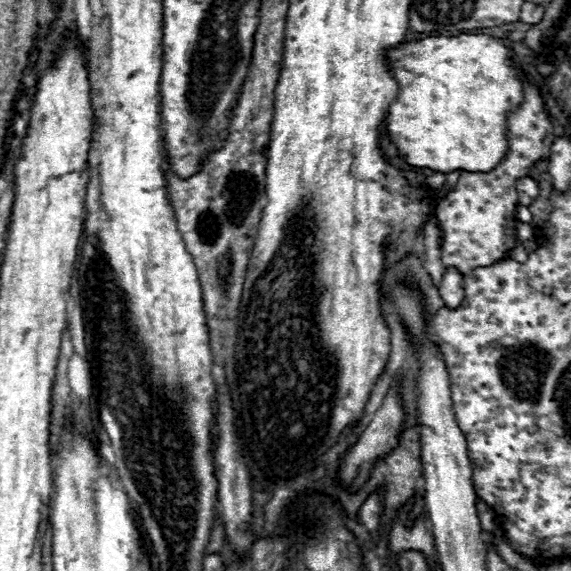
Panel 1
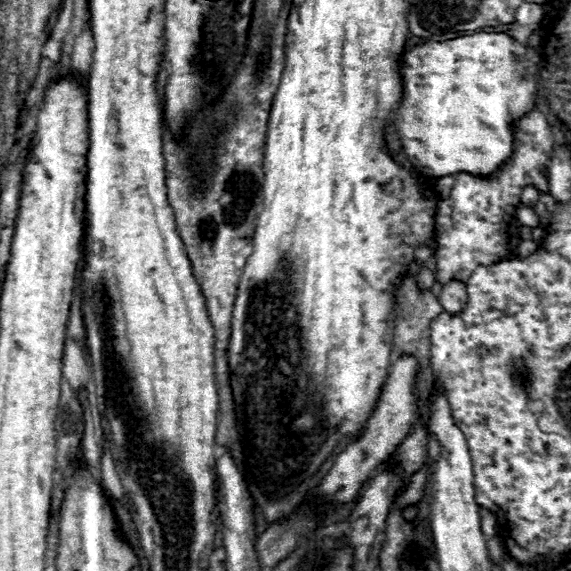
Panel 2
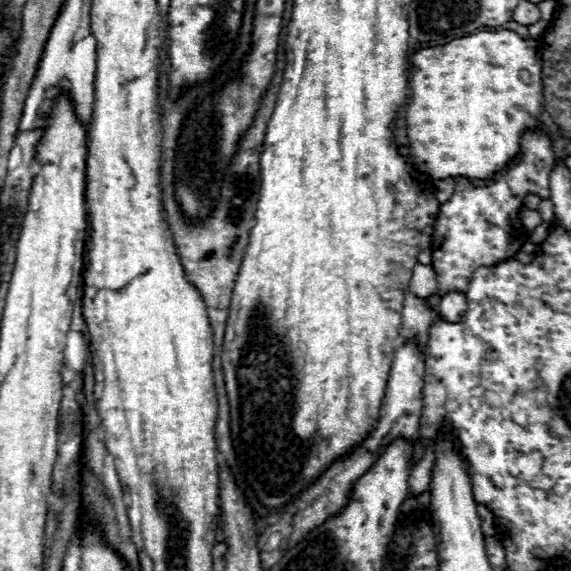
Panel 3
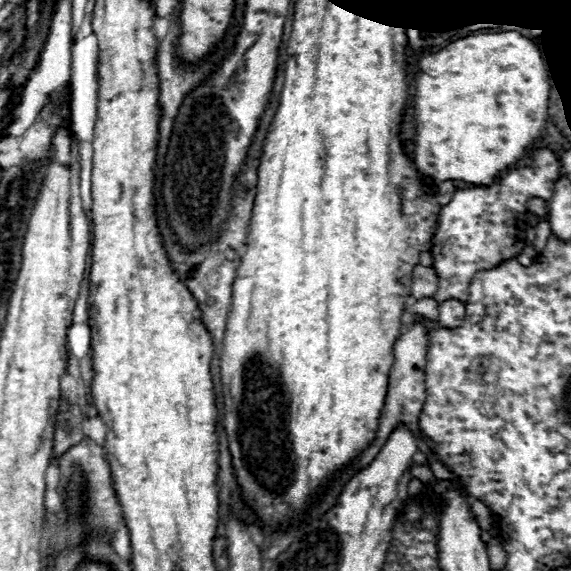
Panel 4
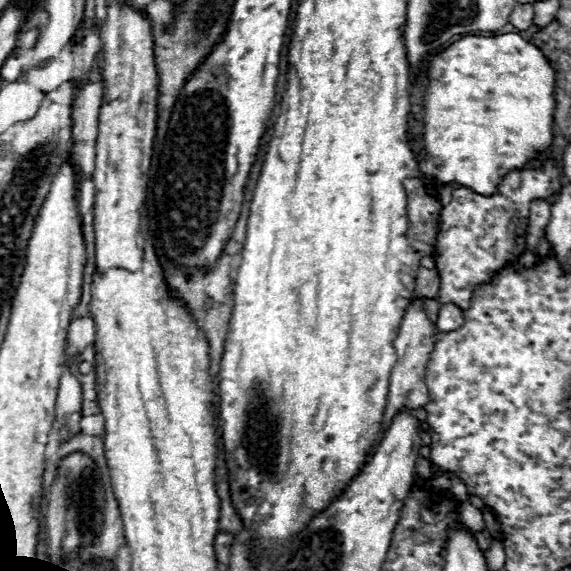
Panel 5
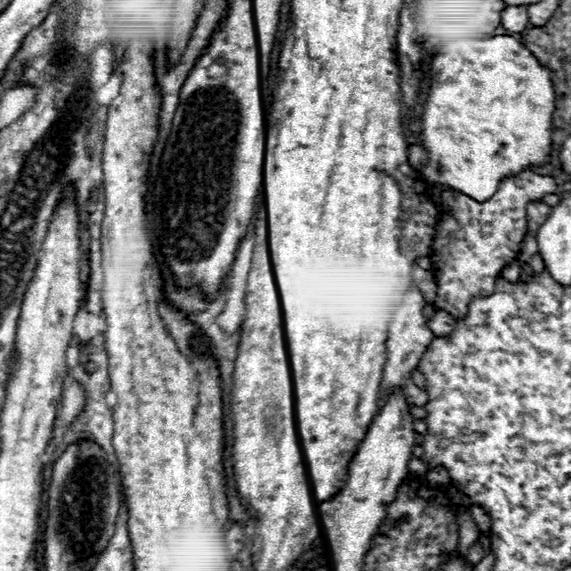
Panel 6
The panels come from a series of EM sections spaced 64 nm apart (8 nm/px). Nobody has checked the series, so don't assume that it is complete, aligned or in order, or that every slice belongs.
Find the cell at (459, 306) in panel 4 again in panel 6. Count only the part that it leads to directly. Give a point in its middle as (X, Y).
(442, 325)

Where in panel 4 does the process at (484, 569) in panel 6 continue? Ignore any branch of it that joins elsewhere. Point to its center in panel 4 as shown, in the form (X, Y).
(496, 553)

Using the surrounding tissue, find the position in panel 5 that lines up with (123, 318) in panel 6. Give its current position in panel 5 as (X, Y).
(115, 319)

